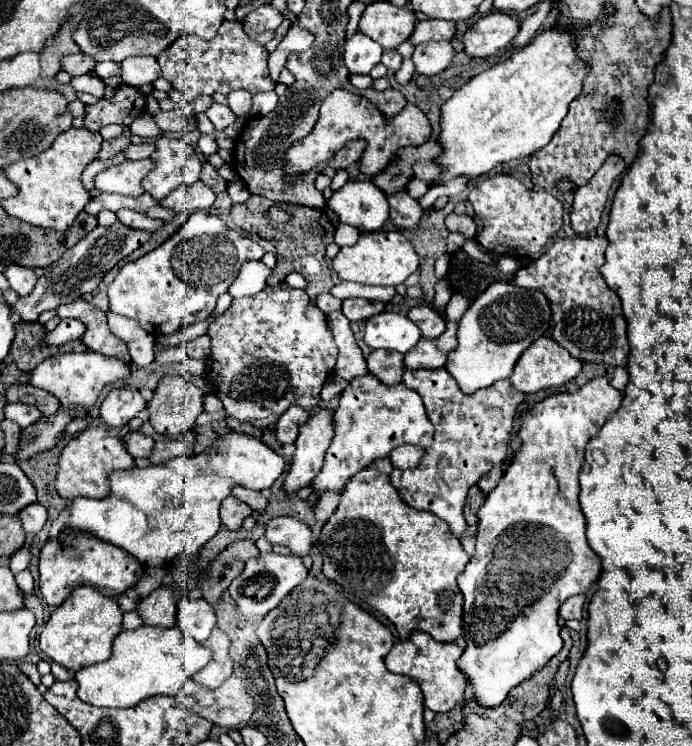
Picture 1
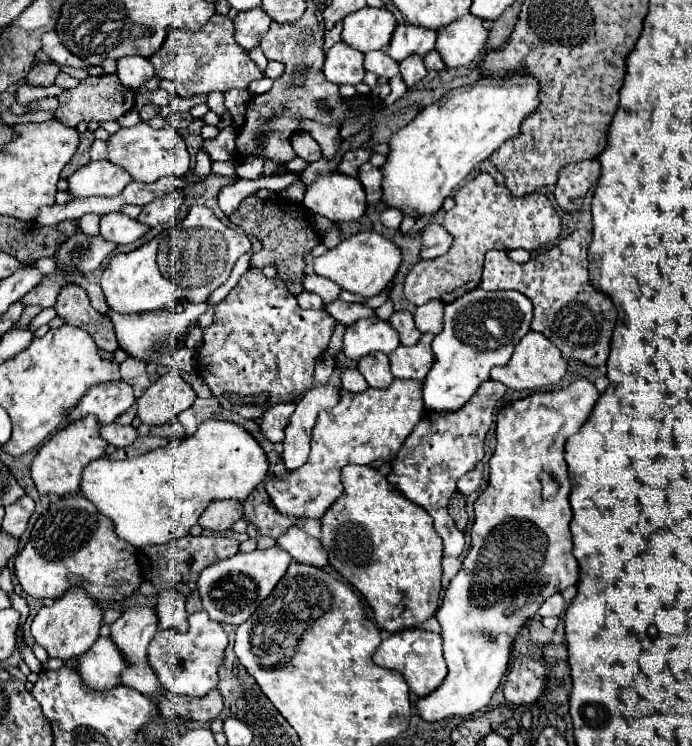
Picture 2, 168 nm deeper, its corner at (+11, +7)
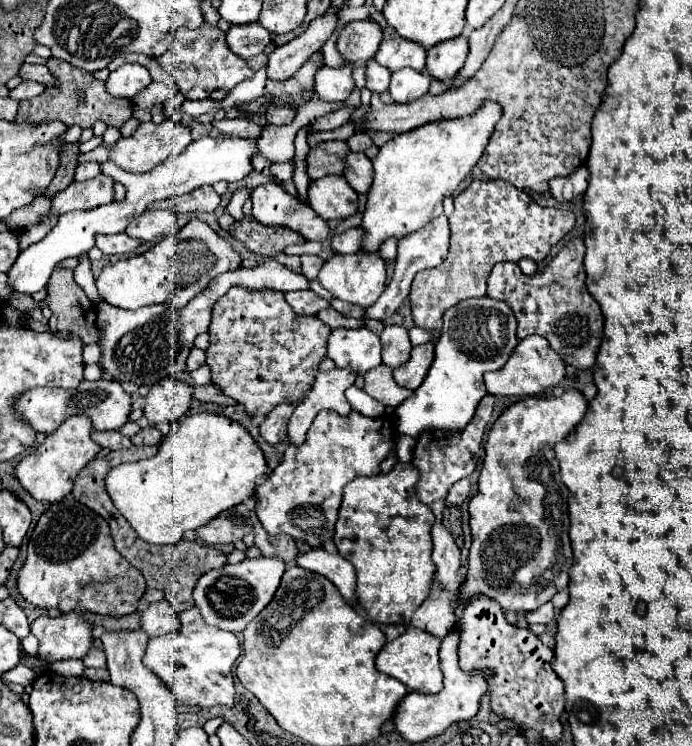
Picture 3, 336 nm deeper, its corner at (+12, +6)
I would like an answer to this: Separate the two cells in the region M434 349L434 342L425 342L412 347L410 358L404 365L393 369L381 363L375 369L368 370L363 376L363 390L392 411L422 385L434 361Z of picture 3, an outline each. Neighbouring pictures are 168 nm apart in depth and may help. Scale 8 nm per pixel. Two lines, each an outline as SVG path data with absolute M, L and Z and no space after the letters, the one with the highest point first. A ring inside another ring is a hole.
M425 342L413 346L410 358L404 365L393 369L393 378L396 384L409 390L416 390L426 378L428 369L434 361L434 342Z
M383 363L375 369L368 370L363 377L363 390L390 411L400 406L413 394L413 390L396 384L393 378L393 368Z

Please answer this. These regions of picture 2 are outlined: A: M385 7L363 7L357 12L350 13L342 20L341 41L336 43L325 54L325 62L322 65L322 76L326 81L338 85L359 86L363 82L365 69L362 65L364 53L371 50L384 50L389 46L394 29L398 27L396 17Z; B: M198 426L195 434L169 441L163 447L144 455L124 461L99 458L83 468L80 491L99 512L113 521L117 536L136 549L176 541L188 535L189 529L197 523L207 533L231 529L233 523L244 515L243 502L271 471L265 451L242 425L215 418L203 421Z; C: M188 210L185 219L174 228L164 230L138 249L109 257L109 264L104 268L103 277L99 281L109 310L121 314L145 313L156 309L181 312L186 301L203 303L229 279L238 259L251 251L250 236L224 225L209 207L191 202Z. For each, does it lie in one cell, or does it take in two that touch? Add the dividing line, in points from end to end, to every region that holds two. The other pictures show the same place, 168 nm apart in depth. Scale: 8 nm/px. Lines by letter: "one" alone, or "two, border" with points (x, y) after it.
A: two, border (342, 40), (353, 47), (363, 54)
B: two, border (241, 504), (234, 499), (215, 500), (198, 517), (198, 522)
C: one

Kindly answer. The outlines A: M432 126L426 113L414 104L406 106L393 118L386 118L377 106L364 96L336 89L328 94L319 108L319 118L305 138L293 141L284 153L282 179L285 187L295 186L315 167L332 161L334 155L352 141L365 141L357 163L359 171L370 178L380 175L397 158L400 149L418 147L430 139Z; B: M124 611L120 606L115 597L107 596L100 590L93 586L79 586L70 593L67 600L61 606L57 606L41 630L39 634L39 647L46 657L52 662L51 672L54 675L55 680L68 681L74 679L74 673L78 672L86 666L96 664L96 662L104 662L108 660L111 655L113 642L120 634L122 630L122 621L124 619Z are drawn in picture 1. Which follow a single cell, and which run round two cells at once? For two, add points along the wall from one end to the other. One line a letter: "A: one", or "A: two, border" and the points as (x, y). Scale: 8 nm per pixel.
A: one
B: two, border (52, 661), (56, 661), (74, 672)

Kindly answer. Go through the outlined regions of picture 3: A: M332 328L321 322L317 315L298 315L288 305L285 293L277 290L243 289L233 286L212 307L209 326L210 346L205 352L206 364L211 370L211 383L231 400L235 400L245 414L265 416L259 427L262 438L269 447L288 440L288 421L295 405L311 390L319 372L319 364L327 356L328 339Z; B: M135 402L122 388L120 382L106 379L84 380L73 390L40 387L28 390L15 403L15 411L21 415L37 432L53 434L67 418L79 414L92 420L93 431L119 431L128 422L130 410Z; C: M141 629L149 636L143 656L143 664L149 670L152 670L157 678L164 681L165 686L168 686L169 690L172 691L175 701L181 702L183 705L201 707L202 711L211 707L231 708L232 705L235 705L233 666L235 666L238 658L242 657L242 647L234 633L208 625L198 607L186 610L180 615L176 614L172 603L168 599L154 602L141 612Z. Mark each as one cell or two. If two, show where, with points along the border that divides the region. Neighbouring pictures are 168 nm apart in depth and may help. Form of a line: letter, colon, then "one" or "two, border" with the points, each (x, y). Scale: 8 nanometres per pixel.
A: two, border (294, 405), (286, 402), (279, 403), (265, 417)
B: one
C: two, border (179, 615), (180, 627), (178, 629), (171, 633), (149, 637)

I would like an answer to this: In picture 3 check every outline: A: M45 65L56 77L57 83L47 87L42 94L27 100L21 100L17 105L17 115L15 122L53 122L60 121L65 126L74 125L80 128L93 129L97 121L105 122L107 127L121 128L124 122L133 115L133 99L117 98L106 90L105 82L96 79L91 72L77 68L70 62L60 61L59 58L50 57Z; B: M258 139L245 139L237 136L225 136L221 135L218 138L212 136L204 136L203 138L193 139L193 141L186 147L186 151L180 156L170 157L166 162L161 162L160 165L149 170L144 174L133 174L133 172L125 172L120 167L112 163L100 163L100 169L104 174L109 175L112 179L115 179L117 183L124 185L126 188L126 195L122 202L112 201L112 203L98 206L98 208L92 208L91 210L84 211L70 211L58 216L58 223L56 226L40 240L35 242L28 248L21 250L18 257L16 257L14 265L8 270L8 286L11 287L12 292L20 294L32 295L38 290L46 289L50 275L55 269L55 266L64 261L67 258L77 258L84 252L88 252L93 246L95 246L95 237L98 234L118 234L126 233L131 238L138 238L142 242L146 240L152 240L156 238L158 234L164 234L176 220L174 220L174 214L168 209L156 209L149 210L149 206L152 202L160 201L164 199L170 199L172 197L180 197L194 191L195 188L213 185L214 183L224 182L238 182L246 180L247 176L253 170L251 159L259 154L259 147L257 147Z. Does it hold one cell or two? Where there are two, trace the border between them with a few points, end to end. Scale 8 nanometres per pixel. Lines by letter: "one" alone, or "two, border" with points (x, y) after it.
A: one
B: two, border (147, 209), (140, 213), (125, 228), (125, 232)

